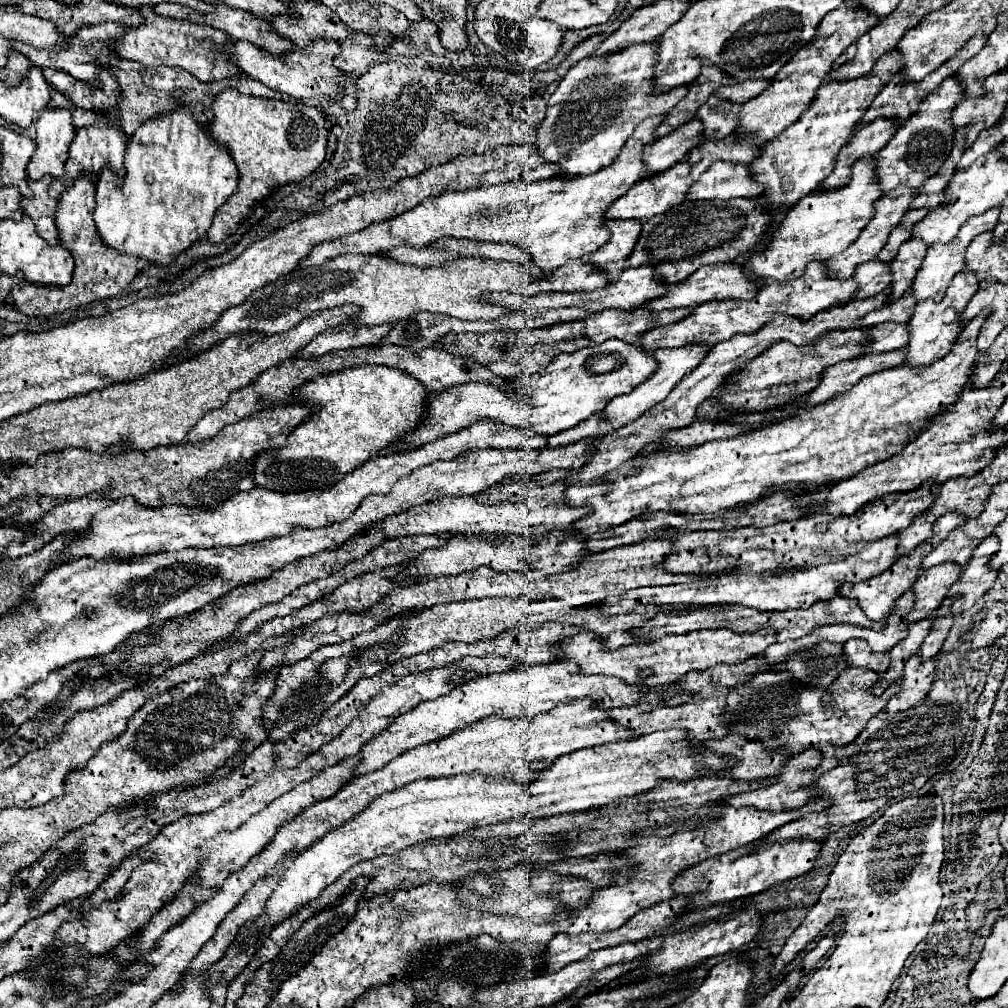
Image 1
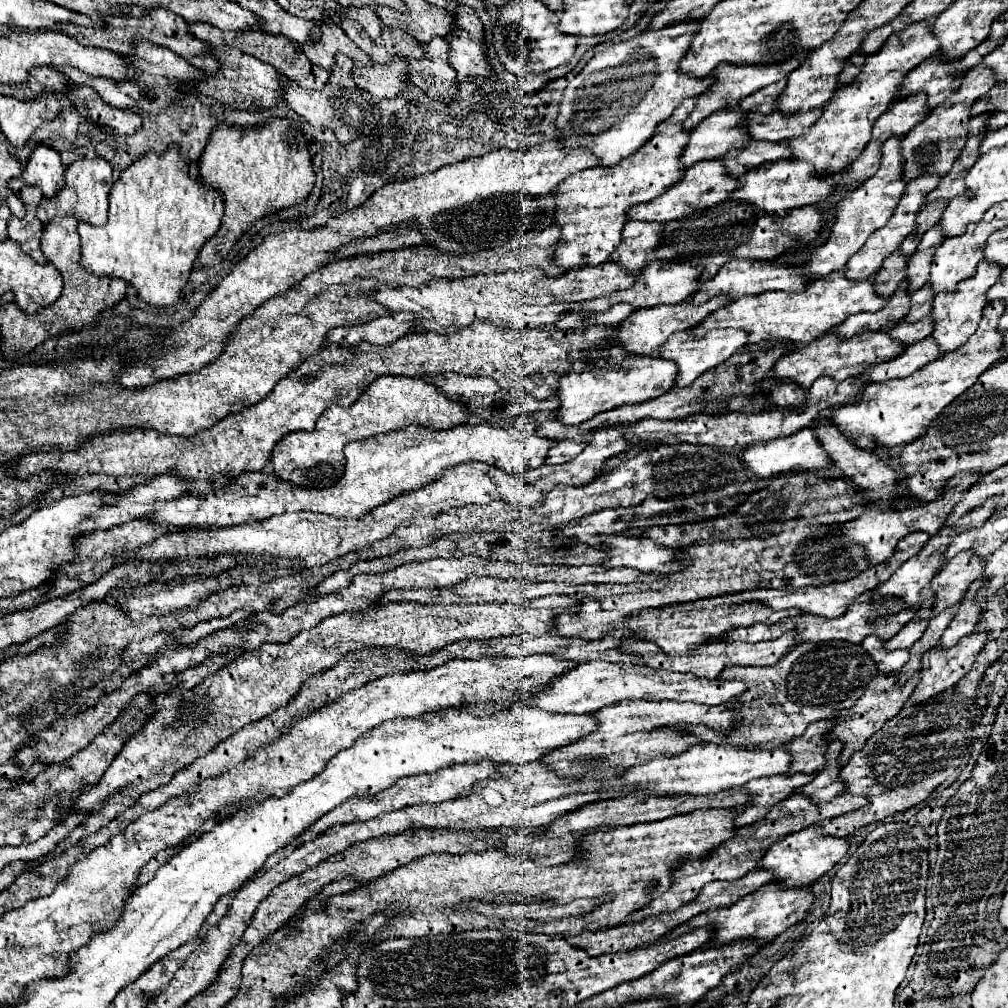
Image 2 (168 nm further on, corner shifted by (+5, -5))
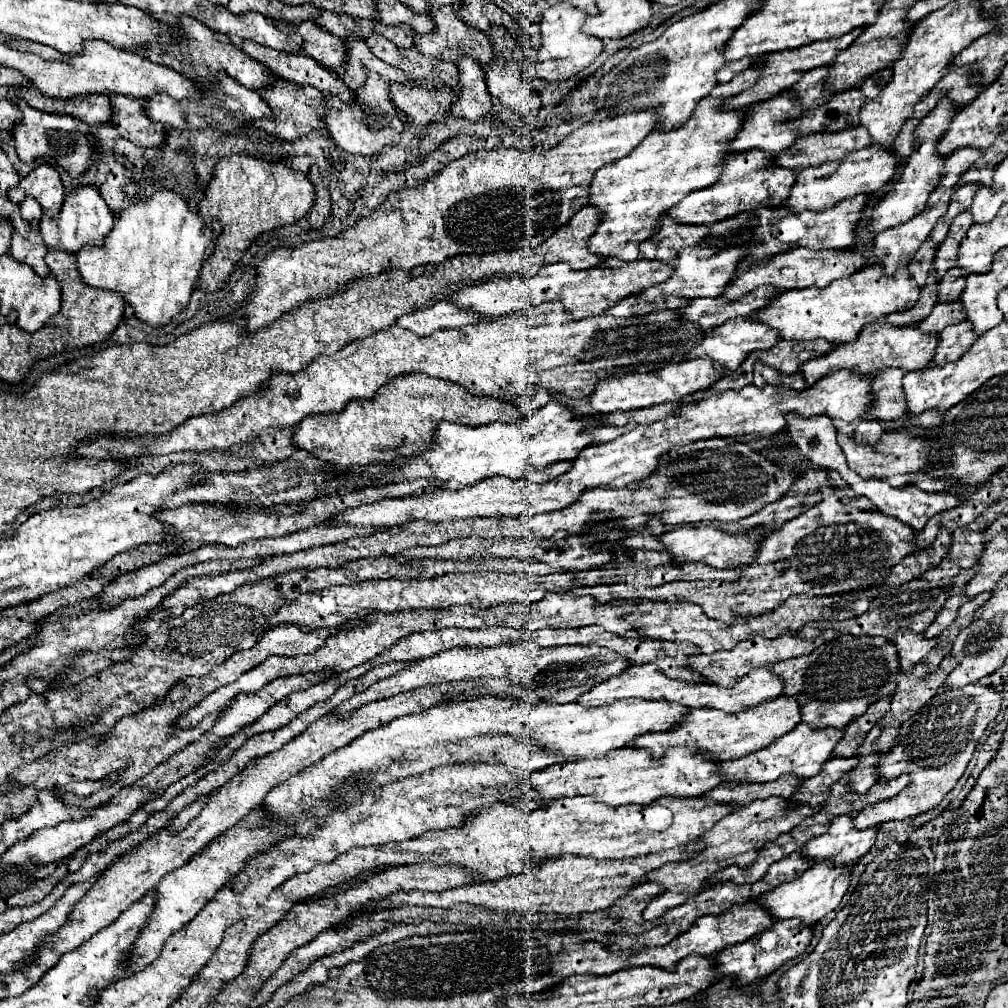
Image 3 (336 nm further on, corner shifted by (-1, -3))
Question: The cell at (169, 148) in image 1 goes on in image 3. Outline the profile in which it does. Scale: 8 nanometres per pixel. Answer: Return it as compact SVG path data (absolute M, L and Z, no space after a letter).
M160 190L148 200L138 200L130 204L118 218L112 232L106 236L102 246L84 246L78 254L78 272L82 280L92 288L114 290L124 296L124 300L134 308L138 320L152 328L166 326L178 312L182 312L190 294L196 286L202 264L212 256L216 238L220 236L220 222L206 224L196 212L190 210L188 202L168 190Z

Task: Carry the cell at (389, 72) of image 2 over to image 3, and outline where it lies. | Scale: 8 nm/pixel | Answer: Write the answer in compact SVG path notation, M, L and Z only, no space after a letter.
M392 84L390 88L394 106L408 116L408 120L414 120L414 124L424 126L432 122L442 122L444 116L450 112L452 104L456 104L456 96L448 88L440 90L424 90L418 84L416 86L402 86Z

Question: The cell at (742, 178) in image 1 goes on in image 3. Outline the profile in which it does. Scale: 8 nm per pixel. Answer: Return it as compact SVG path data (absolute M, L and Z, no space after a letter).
M870 146L864 150L852 152L842 162L826 162L818 168L800 168L800 170L796 170L796 184L790 190L786 208L794 210L794 212L802 212L802 210L820 212L820 210L836 206L840 200L848 200L856 194L876 192L894 178L898 166L900 166L900 160L896 160L896 154L892 152L892 148L872 148Z

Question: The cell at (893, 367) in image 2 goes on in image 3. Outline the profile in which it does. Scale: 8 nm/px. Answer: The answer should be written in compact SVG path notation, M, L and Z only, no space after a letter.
M960 322L956 326L948 326L946 330L940 332L940 344L936 348L934 360L928 366L944 364L944 362L956 362L968 348L976 342L976 334L972 328L968 328L968 322Z

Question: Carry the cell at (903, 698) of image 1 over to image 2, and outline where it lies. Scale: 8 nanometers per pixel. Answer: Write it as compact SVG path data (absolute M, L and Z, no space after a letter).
M972 632L958 640L956 646L940 652L936 648L922 656L922 678L910 696L910 702L918 704L934 694L952 688L972 666L974 656L986 642L986 632Z

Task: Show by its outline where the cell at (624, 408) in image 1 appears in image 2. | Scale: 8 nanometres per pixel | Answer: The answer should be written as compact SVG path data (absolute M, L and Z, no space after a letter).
M732 328L712 330L702 338L694 338L694 336L688 336L686 332L678 332L666 340L666 344L660 348L658 356L674 362L678 366L678 382L674 382L674 388L684 388L690 382L694 382L694 378L698 378L702 372L726 362L744 344L746 344L746 332L744 330L732 330Z

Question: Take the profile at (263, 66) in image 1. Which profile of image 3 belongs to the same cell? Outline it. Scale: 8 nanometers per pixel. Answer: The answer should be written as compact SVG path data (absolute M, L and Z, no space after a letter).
M370 74L364 88L356 90L356 104L348 106L336 96L328 96L326 102L326 126L330 130L330 138L350 154L360 156L378 156L384 146L398 144L400 134L404 130L404 122L400 120L400 112L396 112L390 100L390 84L380 80L378 74Z

